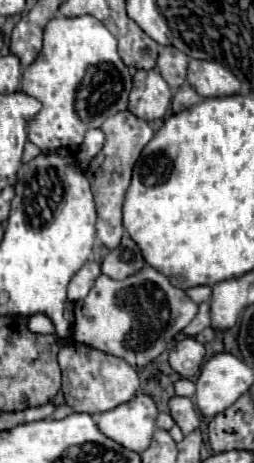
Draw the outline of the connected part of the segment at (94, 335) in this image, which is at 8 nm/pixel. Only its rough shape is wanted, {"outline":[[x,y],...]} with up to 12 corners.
{"outline":[[145,265],[99,275],[75,303],[77,343],[145,367],[197,305]]}

